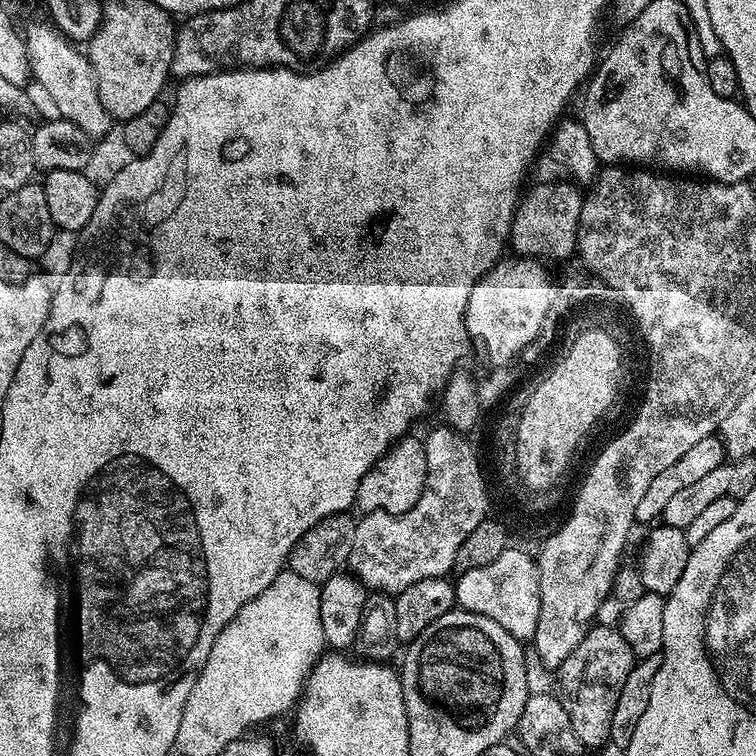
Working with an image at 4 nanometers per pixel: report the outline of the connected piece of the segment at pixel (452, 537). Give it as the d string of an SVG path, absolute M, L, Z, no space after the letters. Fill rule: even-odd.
M441 426L433 430L429 436L423 437L424 449L426 450L426 482L422 494L418 498L418 502L414 502L414 506L410 510L406 510L397 516L391 516L385 512L365 512L356 520L356 529L354 530L354 550L350 554L347 567L351 569L357 580L369 590L377 592L387 592L395 594L406 590L406 586L414 586L414 582L422 582L422 578L434 578L435 576L447 577L448 571L451 573L456 566L456 555L462 546L462 542L466 542L466 538L470 538L470 533L475 530L478 525L483 522L489 515L490 509L484 502L484 491L481 491L480 475L476 471L475 457L478 452L470 452L468 445L458 437L458 432L447 426Z

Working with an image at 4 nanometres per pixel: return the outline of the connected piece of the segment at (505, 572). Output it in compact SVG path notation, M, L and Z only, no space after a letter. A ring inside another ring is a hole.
M508 552L503 559L494 558L490 566L478 566L455 577L456 602L463 610L493 618L516 640L531 641L537 632L538 613L541 610L541 591L536 588L536 575L525 556Z

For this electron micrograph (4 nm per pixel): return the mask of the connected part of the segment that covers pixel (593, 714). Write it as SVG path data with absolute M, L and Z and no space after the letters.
M599 624L589 627L582 642L574 646L570 658L566 658L566 662L562 662L555 673L560 683L560 701L570 718L574 734L585 749L600 748L611 741L610 726L614 722L614 710L618 710L622 686L626 686L626 677L638 659L634 650L630 650L626 638L622 638L619 627Z

